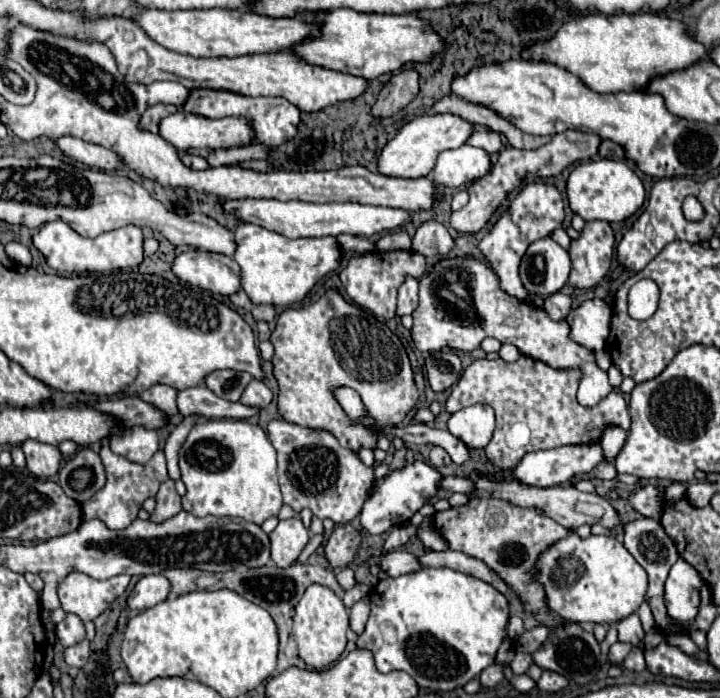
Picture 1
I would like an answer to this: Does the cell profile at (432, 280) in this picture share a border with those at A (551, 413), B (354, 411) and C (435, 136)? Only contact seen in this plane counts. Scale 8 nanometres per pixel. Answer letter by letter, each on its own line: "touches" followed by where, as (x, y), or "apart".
A: touches (579, 379)
B: apart
C: apart

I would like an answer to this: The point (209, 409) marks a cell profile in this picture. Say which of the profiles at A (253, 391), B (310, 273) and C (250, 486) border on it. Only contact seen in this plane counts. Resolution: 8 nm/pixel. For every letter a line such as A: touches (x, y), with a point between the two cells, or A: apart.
A: touches (249, 406)
B: apart
C: touches (223, 418)

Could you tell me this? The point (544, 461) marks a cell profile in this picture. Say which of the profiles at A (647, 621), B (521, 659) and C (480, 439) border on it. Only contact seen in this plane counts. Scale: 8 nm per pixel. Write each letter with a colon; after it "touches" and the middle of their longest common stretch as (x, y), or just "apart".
A: apart
B: apart
C: apart

